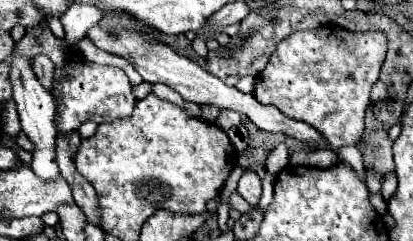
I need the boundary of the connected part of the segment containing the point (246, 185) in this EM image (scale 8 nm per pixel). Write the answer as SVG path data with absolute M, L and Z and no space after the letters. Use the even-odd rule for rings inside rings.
M245 171L239 179L237 193L255 207L261 199L261 179L259 179L259 175L255 171Z

